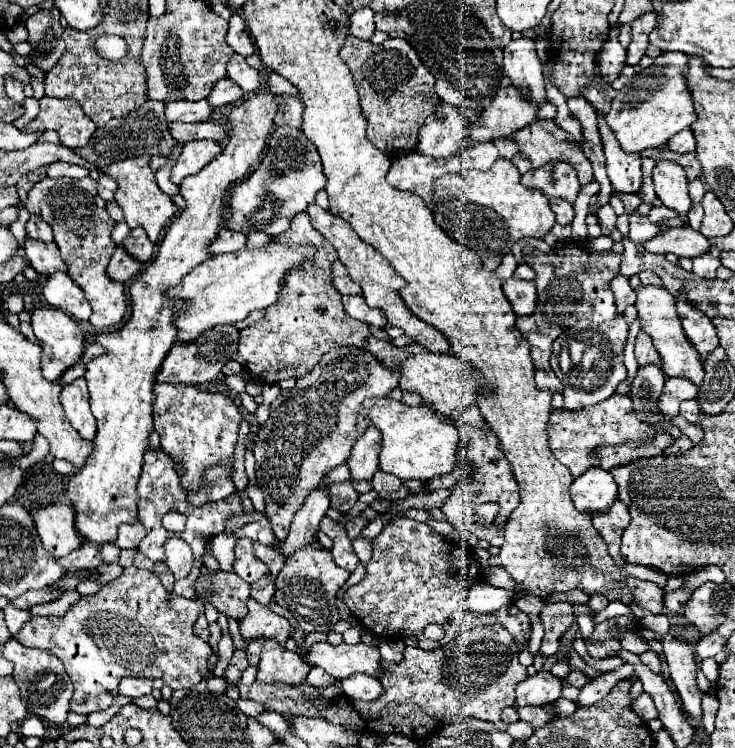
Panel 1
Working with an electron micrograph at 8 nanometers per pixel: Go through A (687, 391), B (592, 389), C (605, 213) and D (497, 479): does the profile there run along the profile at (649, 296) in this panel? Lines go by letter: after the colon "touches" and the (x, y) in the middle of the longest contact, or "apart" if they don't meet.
A: touches (685, 378)
B: touches (636, 296)
C: apart
D: apart

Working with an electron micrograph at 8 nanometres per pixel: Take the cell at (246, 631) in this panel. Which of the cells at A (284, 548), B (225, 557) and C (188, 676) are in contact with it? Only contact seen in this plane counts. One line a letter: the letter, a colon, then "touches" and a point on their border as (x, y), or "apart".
A: apart
B: apart
C: apart

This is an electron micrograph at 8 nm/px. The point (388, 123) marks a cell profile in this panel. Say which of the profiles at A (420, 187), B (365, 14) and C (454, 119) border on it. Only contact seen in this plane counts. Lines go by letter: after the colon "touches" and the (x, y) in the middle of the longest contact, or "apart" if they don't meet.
A: touches (403, 155)
B: touches (358, 38)
C: touches (422, 124)

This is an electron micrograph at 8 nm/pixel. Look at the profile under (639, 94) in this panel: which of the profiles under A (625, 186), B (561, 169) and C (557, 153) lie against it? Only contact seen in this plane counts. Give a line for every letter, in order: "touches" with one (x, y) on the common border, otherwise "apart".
A: touches (616, 138)
B: apart
C: apart

